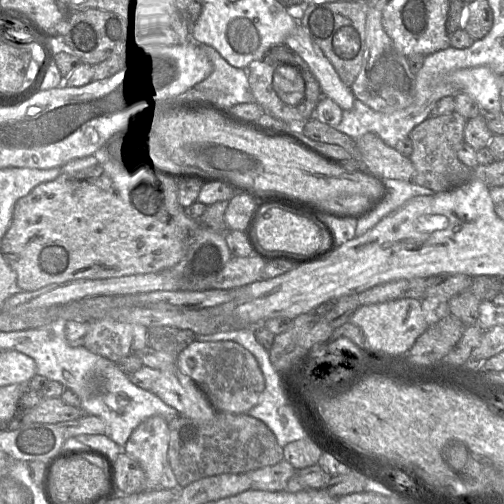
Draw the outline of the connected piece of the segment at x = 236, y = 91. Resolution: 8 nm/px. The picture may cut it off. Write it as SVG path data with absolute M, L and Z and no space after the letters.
M202 44L201 50L212 63L213 71L205 80L196 84L193 88L197 90L216 90L223 92L217 96L217 104L229 108L232 108L239 103L247 103L253 101L247 76L247 68L240 69L230 65L216 49L209 45Z

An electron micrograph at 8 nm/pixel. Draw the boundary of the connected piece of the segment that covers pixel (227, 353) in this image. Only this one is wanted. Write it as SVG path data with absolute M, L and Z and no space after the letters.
M231 341L188 344L178 355L176 366L206 394L216 412L246 414L259 401L265 380L256 358Z

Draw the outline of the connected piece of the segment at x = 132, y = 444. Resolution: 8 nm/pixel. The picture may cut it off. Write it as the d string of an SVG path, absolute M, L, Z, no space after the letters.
M151 416L142 421L130 435L125 452L144 470L146 490L159 486L163 469L168 464L169 426L165 418Z

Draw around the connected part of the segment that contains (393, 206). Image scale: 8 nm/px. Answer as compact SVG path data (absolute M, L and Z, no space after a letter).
M383 179L389 189L387 197L369 215L361 218L357 222L356 236L359 237L373 228L382 218L391 214L405 204L410 198L415 196L429 196L436 192L432 189L420 186L414 182Z

